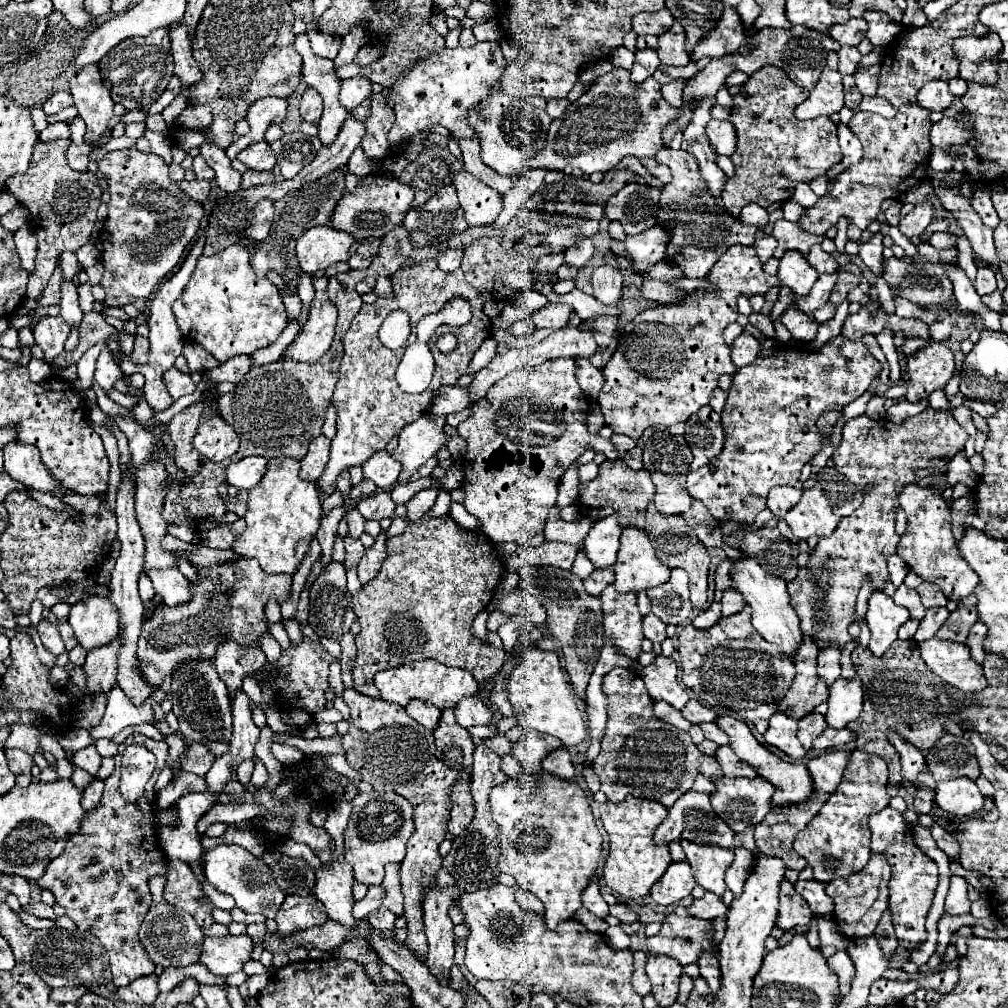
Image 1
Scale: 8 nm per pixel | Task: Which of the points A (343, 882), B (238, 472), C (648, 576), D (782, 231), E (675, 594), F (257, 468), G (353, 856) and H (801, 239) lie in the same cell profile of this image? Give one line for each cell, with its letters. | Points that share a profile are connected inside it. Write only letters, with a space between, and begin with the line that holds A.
A
B F
C
D H
E
G

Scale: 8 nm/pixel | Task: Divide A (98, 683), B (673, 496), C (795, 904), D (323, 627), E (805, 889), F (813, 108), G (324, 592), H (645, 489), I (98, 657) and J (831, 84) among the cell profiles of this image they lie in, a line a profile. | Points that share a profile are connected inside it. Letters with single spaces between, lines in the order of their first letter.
A I
B
C
D G
E
F J
H

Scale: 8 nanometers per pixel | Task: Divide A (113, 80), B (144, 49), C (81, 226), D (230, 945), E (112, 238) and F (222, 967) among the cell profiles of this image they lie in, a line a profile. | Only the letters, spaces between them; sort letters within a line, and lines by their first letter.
A B
C
D F
E

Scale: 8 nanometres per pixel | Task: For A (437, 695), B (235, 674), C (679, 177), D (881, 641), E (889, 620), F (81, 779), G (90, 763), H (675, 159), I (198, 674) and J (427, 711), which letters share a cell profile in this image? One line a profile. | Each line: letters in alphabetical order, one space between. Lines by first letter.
A
B
C H
D E
F
G
I
J

